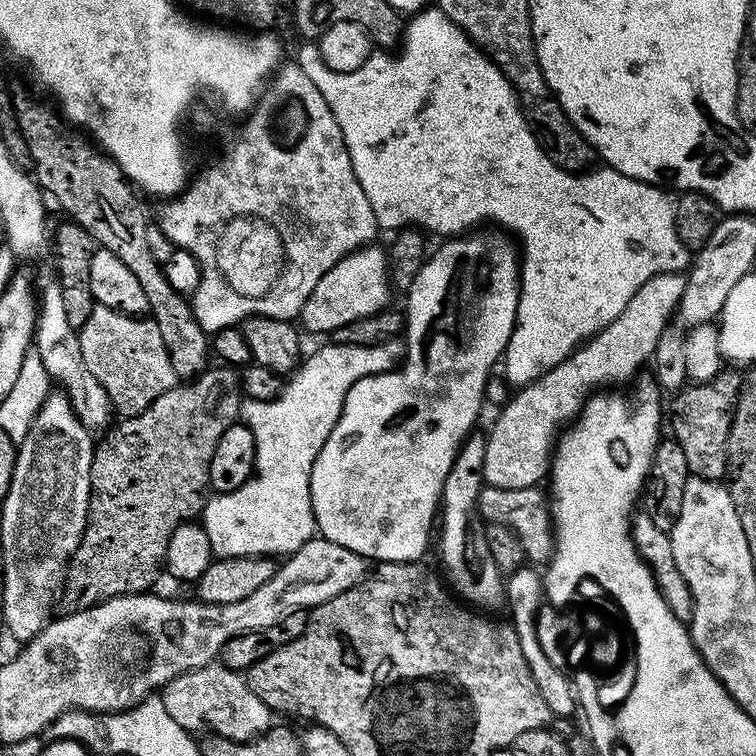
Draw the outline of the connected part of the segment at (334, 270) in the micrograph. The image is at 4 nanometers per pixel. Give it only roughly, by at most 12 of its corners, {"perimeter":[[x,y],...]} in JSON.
{"perimeter":[[355,249],[299,319],[330,334],[389,307],[388,252]]}

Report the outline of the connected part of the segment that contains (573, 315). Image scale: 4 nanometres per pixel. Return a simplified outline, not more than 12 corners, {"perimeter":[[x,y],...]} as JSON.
{"perimeter":[[435,6],[318,86],[381,229],[520,239],[515,386],[690,260]]}

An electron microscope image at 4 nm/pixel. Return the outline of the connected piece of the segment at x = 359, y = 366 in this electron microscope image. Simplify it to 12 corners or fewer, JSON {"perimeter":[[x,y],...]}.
{"perimeter":[[405,341],[325,342],[240,416],[256,466],[213,495],[217,557],[276,558],[317,535],[312,463],[350,386]]}

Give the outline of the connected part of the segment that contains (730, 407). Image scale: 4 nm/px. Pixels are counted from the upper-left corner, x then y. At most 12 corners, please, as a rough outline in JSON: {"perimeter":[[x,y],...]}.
{"perimeter":[[741,373],[675,393],[671,435],[691,475],[728,471]]}

